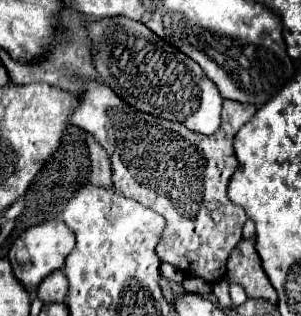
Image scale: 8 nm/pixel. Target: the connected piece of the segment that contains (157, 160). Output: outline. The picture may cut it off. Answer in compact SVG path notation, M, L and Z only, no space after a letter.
M89 81L85 93L79 99L79 107L71 117L71 123L83 129L85 133L93 135L93 139L109 153L111 181L115 189L119 189L129 199L135 199L141 205L153 209L165 219L167 227L163 229L163 235L155 247L159 259L171 263L185 275L193 275L207 283L215 283L225 277L227 257L241 241L241 229L247 221L245 211L229 201L227 185L231 175L235 173L235 167L239 167L239 161L233 151L233 137L253 115L255 115L255 107L251 105L237 103L237 101L223 101L219 131L215 135L199 135L183 127L183 123L171 123L171 121L135 111L127 103L123 103L123 99L119 99L115 91L111 91L111 87Z

